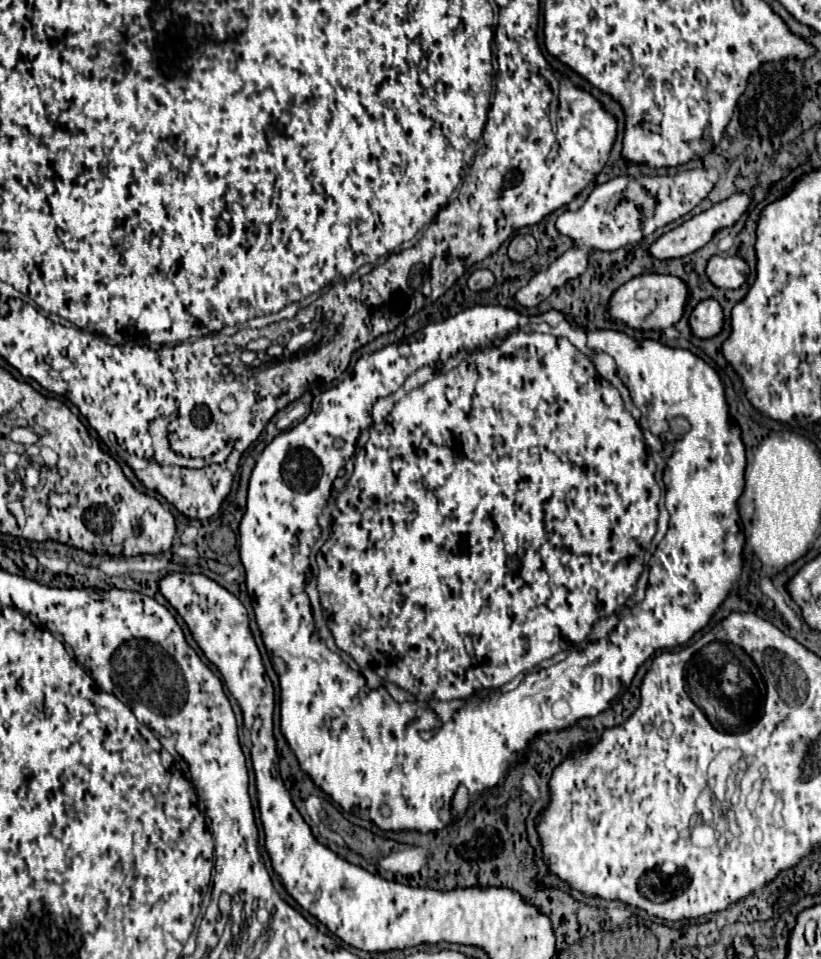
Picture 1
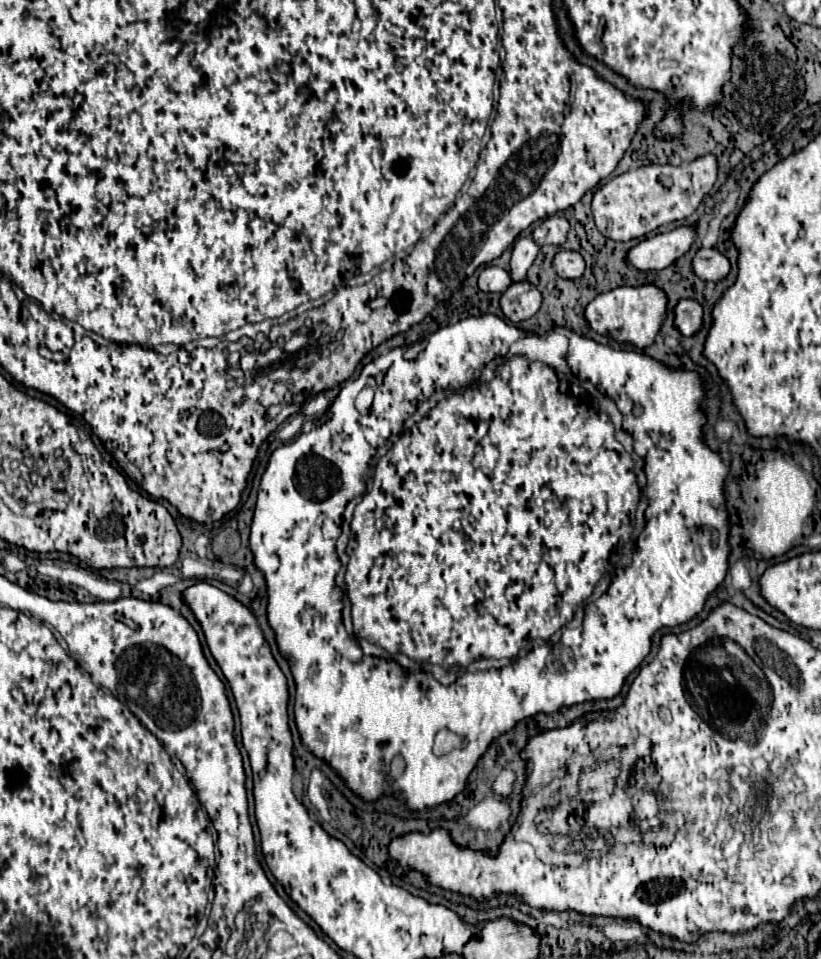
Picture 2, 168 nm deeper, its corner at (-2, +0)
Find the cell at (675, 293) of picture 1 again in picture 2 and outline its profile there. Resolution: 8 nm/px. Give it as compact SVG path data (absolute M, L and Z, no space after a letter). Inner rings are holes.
M654 284L620 286L606 294L596 296L586 306L586 320L598 334L610 336L616 342L630 342L638 348L646 348L654 342L656 334L660 332L660 326L664 324L666 306L668 306L666 292Z

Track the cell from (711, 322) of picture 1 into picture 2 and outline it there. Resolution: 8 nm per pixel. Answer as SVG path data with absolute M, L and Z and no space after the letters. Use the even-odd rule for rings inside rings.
M680 300L678 306L674 308L676 312L676 328L682 332L682 336L692 336L702 328L702 318L704 310L702 304L696 300Z

